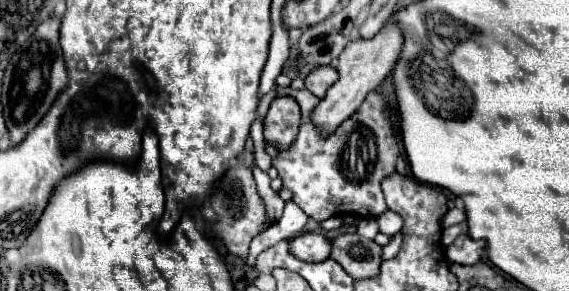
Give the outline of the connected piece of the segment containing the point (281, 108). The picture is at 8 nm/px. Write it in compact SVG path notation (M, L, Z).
M276 96L264 120L264 140L278 150L292 146L300 128L300 108L290 96Z

